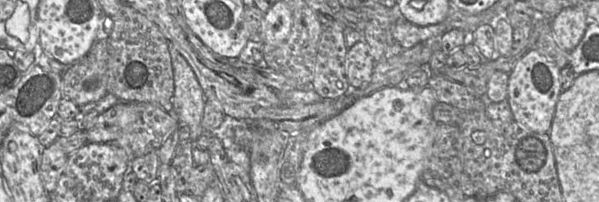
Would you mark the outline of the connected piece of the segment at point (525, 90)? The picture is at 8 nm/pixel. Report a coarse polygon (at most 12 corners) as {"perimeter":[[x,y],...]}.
{"perimeter":[[527,49],[509,73],[513,120],[548,133],[560,68]]}

